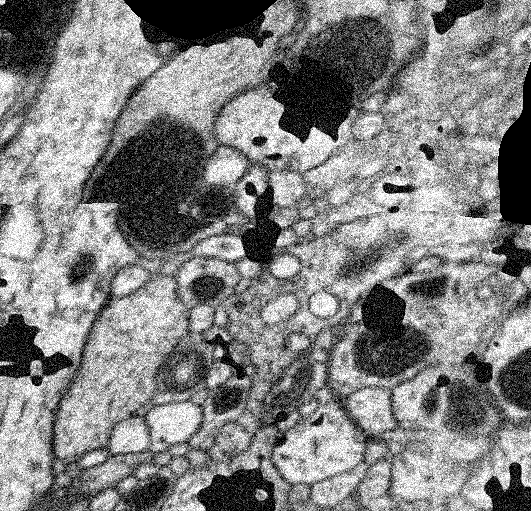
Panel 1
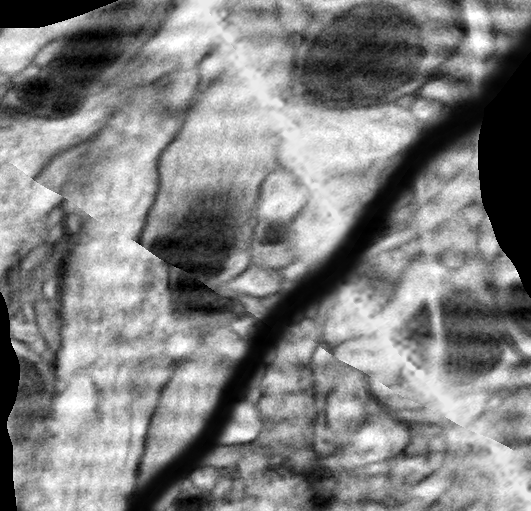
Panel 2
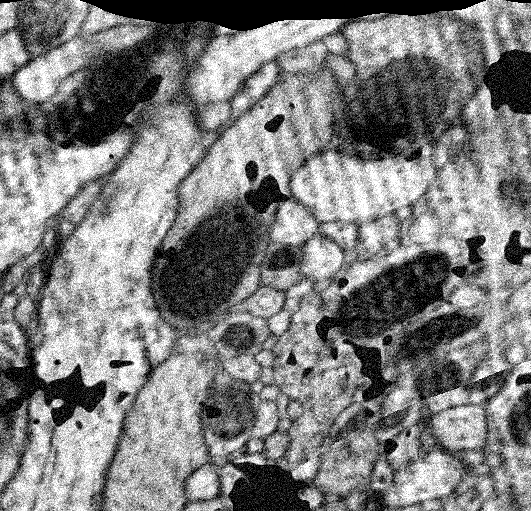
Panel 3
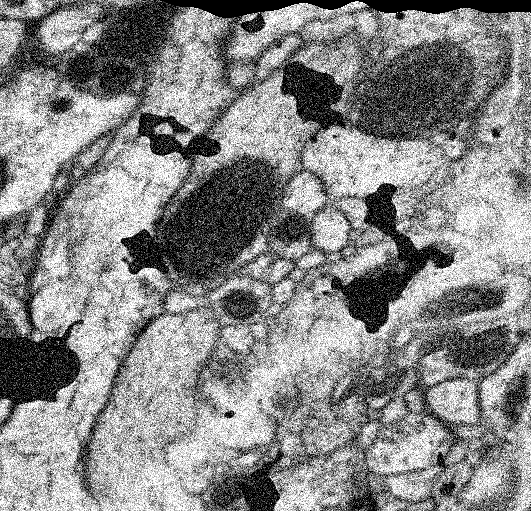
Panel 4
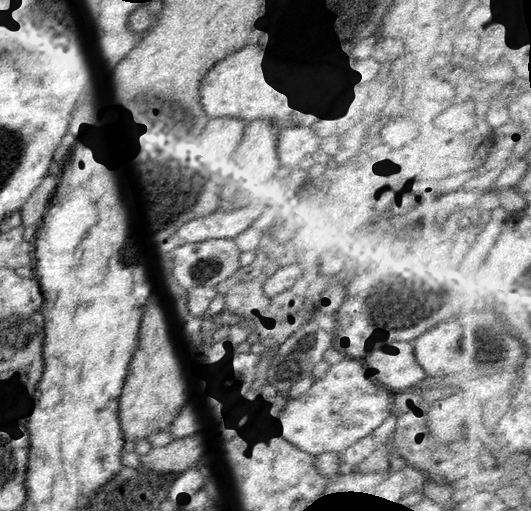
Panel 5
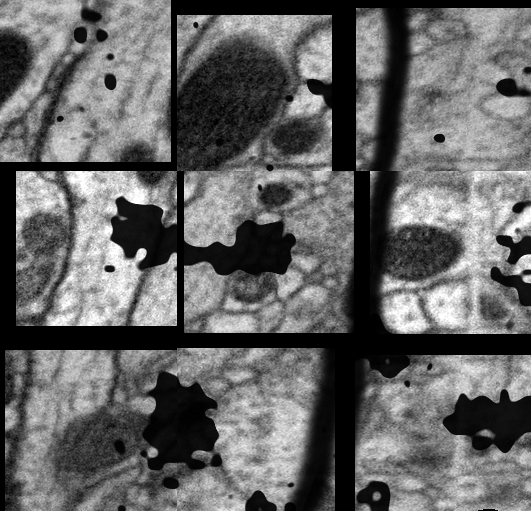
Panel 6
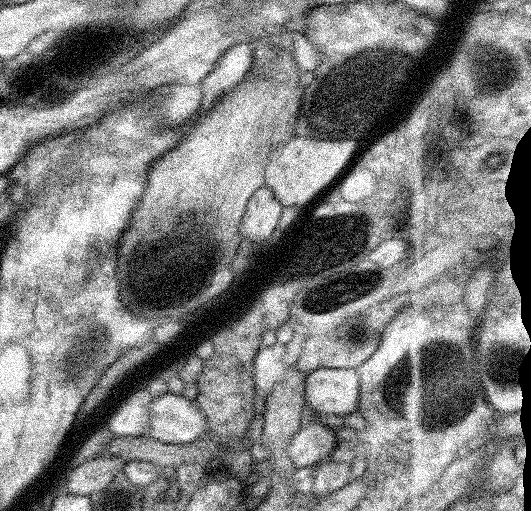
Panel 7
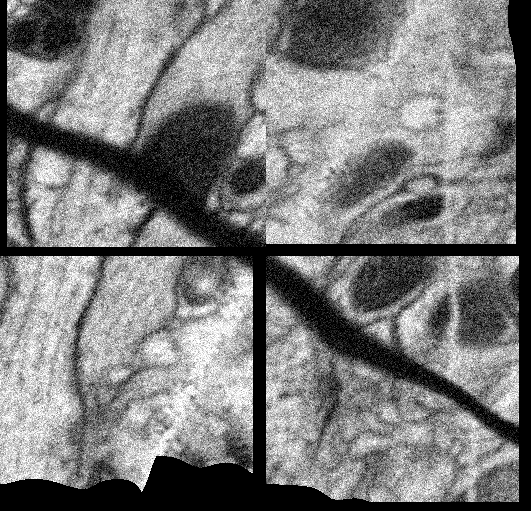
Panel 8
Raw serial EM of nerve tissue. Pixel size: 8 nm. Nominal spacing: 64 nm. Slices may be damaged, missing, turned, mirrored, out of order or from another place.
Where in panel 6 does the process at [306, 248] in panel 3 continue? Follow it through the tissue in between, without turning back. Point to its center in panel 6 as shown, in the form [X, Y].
[370, 109]

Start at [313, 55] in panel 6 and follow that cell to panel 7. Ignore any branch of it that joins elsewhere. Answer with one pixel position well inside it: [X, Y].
[304, 172]

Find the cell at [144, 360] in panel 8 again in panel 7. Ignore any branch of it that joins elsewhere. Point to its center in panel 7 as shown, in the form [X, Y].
[130, 416]

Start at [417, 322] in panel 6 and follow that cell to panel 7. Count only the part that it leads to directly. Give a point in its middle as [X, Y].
[329, 392]

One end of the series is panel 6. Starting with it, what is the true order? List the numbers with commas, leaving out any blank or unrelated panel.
6, 5, 1, 8, 4, 3, 2, 7

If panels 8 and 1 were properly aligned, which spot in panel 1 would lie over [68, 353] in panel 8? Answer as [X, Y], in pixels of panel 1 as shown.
[42, 437]

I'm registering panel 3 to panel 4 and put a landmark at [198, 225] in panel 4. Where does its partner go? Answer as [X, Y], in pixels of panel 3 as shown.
[192, 263]

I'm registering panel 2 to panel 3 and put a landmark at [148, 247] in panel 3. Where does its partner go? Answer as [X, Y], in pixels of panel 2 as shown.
[131, 221]

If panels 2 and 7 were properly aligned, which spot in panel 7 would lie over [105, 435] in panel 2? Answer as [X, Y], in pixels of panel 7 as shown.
[37, 409]

